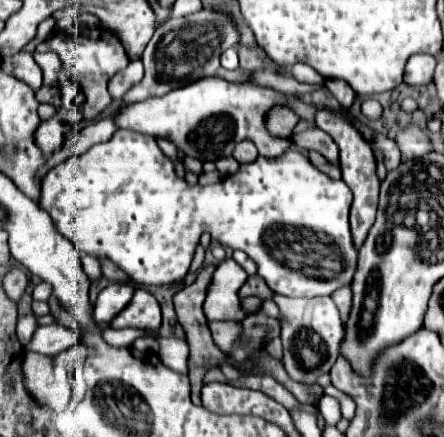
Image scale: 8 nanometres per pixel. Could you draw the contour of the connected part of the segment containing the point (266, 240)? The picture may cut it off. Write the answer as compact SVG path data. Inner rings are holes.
M119 129L115 131L115 135L99 145L93 145L93 149L89 149L83 155L77 157L69 157L67 161L59 163L57 167L49 169L43 183L41 183L41 207L45 211L51 213L57 231L63 233L73 245L75 249L89 253L89 255L97 255L97 257L109 257L119 269L123 269L131 281L139 283L139 285L169 285L175 281L181 281L191 265L193 259L193 251L195 245L201 237L203 231L209 231L213 239L217 239L221 245L227 245L231 249L241 249L245 251L257 265L257 275L267 283L267 287L275 293L287 295L287 297L317 297L317 295L331 295L333 291L337 291L339 287L345 287L351 283L353 273L357 269L357 249L353 245L353 237L351 237L351 227L349 227L349 207L351 207L351 189L345 185L343 179L331 179L329 175L321 173L319 169L315 169L309 159L301 153L301 151L293 151L287 149L283 155L267 159L267 157L257 157L257 161L241 165L239 171L235 175L227 175L223 177L219 183L215 185L193 185L189 187L183 179L179 179L175 175L175 167L173 163L163 155L163 151L159 149L155 137L149 137L145 133L137 133L131 129Z

